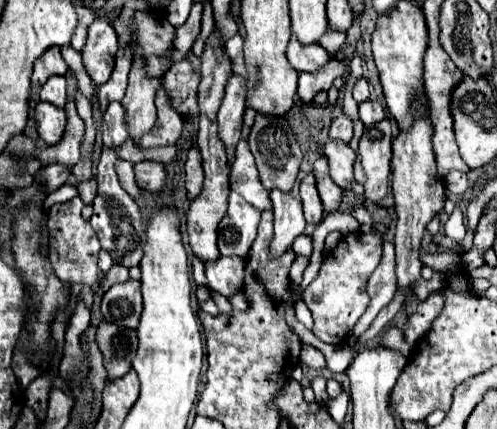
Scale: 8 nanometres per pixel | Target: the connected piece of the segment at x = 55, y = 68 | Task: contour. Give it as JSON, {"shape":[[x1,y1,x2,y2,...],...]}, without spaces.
{"shape":[[57,46,49,48,45,54,41,54,35,60,35,70,33,70,33,86,43,86,51,76,55,74,65,74,69,68,65,64,65,60,61,58,61,52]]}

